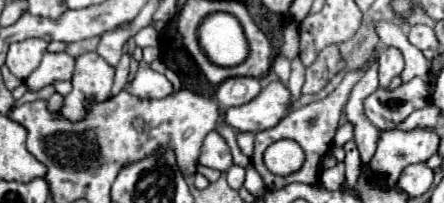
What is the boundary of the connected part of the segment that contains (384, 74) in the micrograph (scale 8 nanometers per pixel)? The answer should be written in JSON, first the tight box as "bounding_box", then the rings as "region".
{"bounding_box":[378,48,404,88],"region":[[[384,48],[378,56],[378,74],[380,86],[386,88],[394,76],[400,76],[404,70],[404,56],[398,48]]]}

